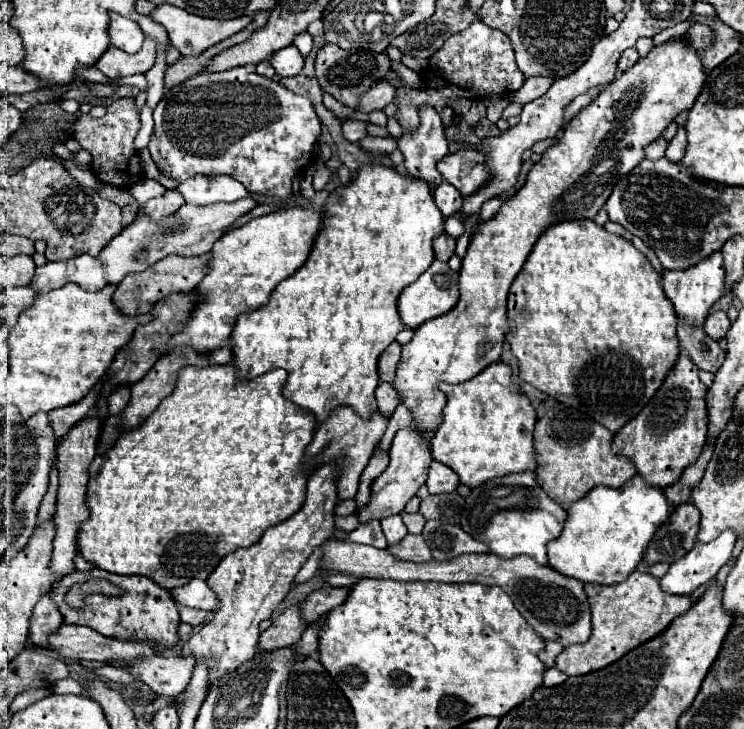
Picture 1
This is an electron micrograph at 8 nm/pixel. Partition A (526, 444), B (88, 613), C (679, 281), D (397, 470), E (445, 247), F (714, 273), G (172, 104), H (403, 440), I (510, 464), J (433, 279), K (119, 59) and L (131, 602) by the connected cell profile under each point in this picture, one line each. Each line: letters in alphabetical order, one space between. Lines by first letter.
A I
B L
C F
D H
E
G
J
K

